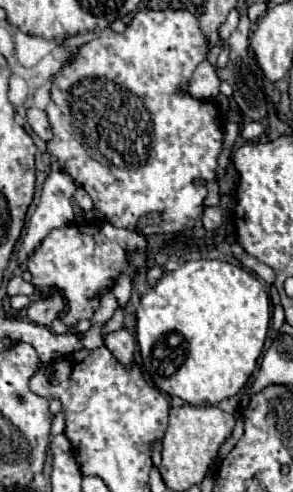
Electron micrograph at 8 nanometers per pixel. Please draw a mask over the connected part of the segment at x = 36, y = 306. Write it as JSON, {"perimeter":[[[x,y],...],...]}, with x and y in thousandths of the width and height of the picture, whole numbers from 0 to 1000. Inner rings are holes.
{"perimeter":[[[195,591],[154,600],[147,608],[126,608],[113,612],[99,624],[92,624],[92,644],[126,657],[126,661],[147,661],[147,665],[167,665],[174,652],[188,644],[208,640],[208,632],[222,628],[222,612],[208,608],[208,600]]]}

